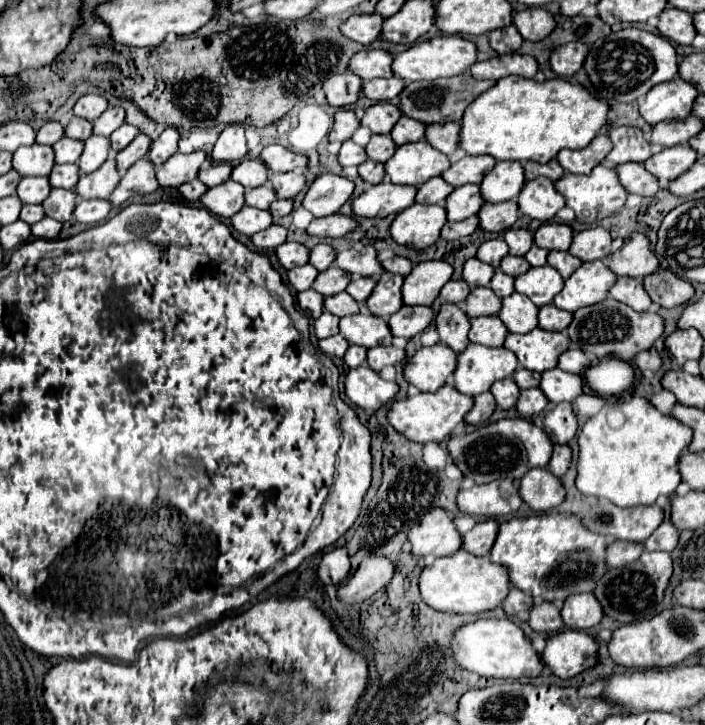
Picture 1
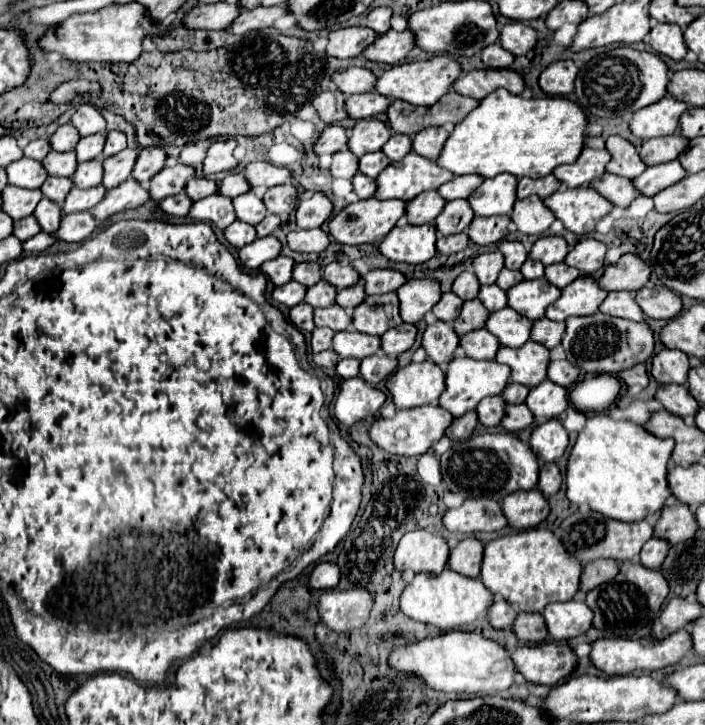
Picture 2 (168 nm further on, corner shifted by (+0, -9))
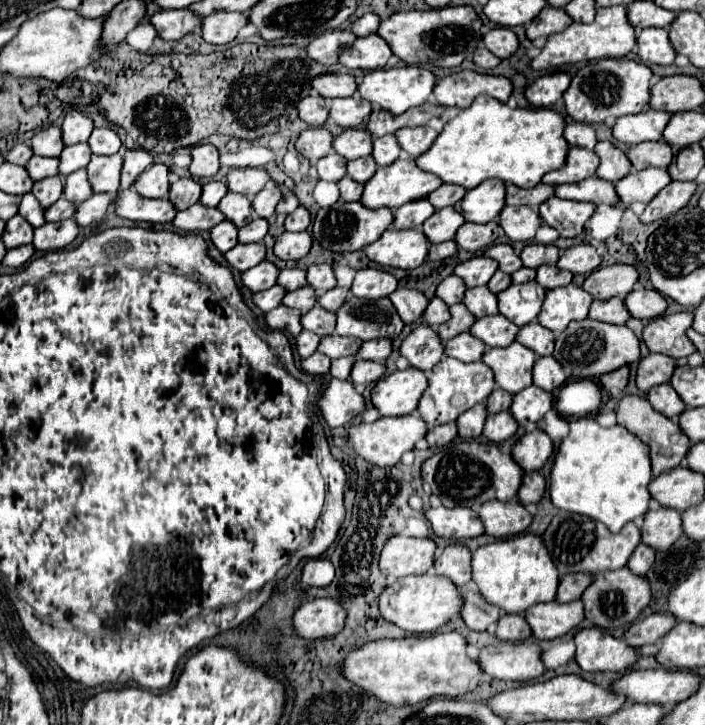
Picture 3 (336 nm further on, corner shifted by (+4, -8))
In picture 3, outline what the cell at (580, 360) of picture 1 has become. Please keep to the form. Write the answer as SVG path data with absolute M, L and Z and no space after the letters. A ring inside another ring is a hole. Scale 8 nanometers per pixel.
M540 357L534 365L534 383L546 391L556 391L564 385L566 375L562 365L554 357Z

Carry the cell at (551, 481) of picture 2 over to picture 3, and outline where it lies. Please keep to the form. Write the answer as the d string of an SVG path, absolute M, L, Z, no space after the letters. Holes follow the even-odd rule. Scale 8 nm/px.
M532 471L532 473L524 475L522 487L518 491L518 499L524 505L538 503L542 499L544 491L546 491L546 479L544 479L544 475L540 471Z

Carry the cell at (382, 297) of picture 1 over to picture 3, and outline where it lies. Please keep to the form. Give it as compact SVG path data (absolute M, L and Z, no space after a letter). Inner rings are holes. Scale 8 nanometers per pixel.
M350 297L338 311L336 333L344 337L356 337L360 341L370 341L378 337L398 337L404 323L398 317L392 301L388 297L368 301L362 297Z

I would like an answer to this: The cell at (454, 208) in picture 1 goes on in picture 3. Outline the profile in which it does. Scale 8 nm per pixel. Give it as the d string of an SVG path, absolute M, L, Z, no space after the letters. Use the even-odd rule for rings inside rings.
M444 207L440 211L434 211L434 215L428 221L424 221L422 231L430 243L444 243L448 239L454 239L456 231L462 225L464 217L454 207Z

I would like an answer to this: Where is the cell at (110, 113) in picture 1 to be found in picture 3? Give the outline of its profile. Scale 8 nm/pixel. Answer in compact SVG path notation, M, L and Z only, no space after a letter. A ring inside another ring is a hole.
M76 143L76 145L64 147L64 151L60 153L60 177L64 179L72 171L86 167L90 157L92 157L92 151L88 149L86 143Z

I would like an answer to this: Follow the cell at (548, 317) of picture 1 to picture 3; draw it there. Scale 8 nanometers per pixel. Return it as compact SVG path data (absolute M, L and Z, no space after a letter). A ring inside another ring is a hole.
M536 321L524 325L518 331L516 341L526 345L528 349L532 349L536 355L552 355L552 351L554 351L554 333L550 329L540 327Z

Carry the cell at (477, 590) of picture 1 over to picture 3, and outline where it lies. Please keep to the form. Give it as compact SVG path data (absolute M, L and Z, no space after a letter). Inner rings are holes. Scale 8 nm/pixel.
M434 571L424 575L408 575L382 591L380 611L386 621L392 621L400 629L410 633L432 633L460 613L460 591L452 585L452 581L448 581L448 577L440 577Z

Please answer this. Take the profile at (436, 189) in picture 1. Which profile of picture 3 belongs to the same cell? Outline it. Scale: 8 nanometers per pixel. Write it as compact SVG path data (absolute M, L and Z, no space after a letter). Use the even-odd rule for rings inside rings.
M428 199L410 201L408 205L402 205L394 211L394 227L396 229L416 229L422 227L422 223L434 213L436 209Z

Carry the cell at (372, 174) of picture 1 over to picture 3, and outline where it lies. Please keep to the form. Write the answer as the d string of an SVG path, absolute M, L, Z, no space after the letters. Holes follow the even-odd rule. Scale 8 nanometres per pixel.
M348 175L340 179L338 187L340 187L340 199L342 201L360 201L362 191L364 191L364 185L358 181L352 181L352 177L348 177Z

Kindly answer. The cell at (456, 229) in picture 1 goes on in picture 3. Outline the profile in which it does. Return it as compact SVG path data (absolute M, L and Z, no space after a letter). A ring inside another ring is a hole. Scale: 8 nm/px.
M444 241L444 243L432 243L430 245L430 253L428 253L428 259L436 261L436 259L446 259L446 257L452 257L456 253L458 245L456 241Z

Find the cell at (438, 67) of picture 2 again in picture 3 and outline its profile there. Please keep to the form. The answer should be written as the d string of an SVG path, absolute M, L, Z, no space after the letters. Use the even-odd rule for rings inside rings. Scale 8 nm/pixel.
M402 65L402 67L392 67L392 69L376 69L370 71L362 83L358 85L358 93L370 101L380 105L382 109L390 111L390 113L404 113L412 107L418 107L422 103L426 103L432 95L432 89L436 87L436 75L430 69L424 67L416 67L416 65Z

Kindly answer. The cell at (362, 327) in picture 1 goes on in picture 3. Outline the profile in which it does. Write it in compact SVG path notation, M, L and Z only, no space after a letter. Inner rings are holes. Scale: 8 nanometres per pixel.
M328 335L320 341L318 351L328 355L330 359L346 357L346 355L356 355L360 351L362 341L356 341L352 337L340 337L340 335Z

